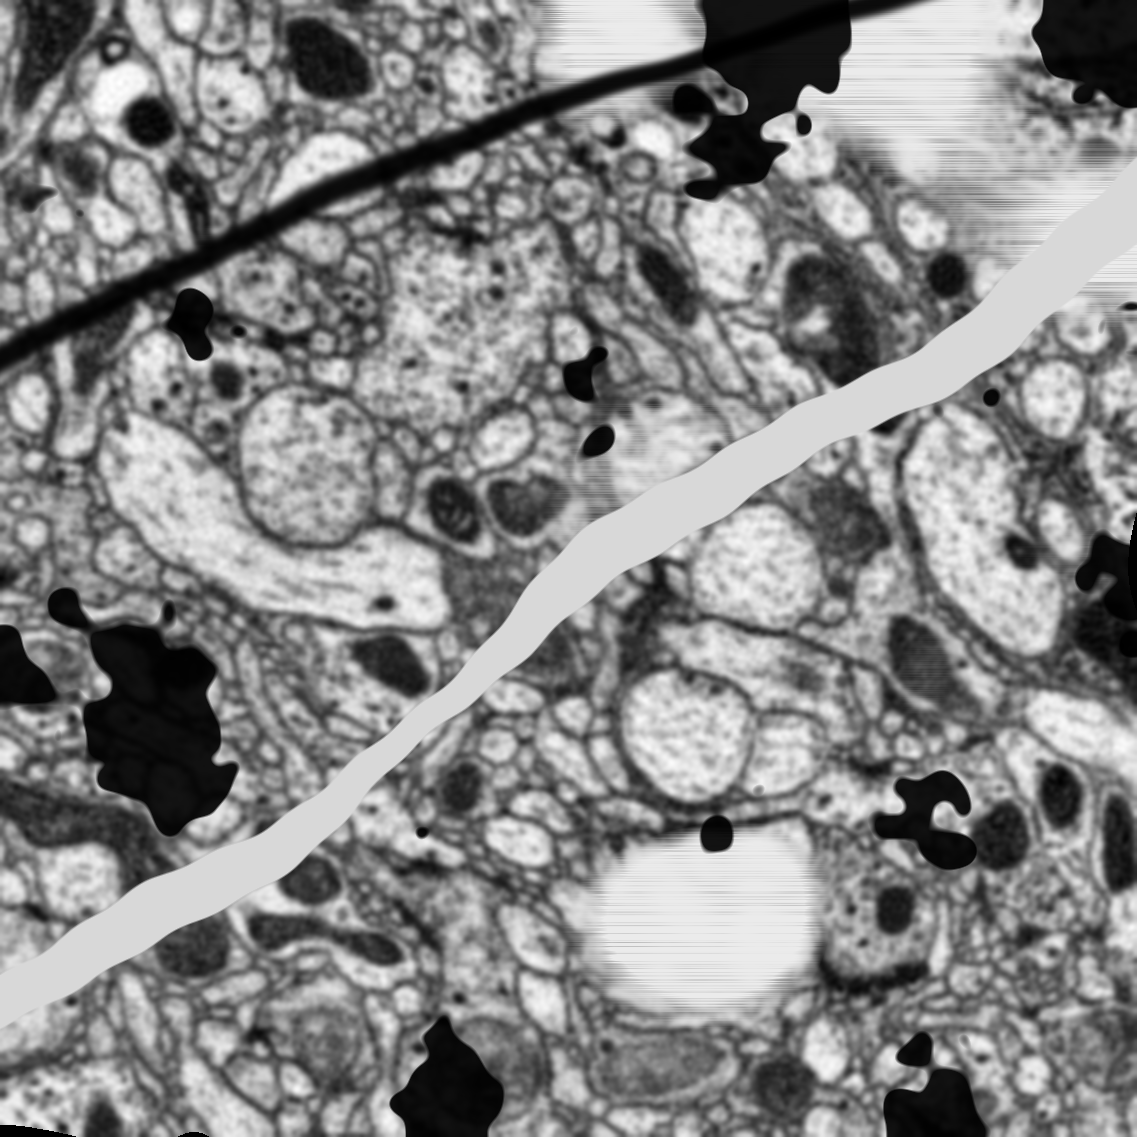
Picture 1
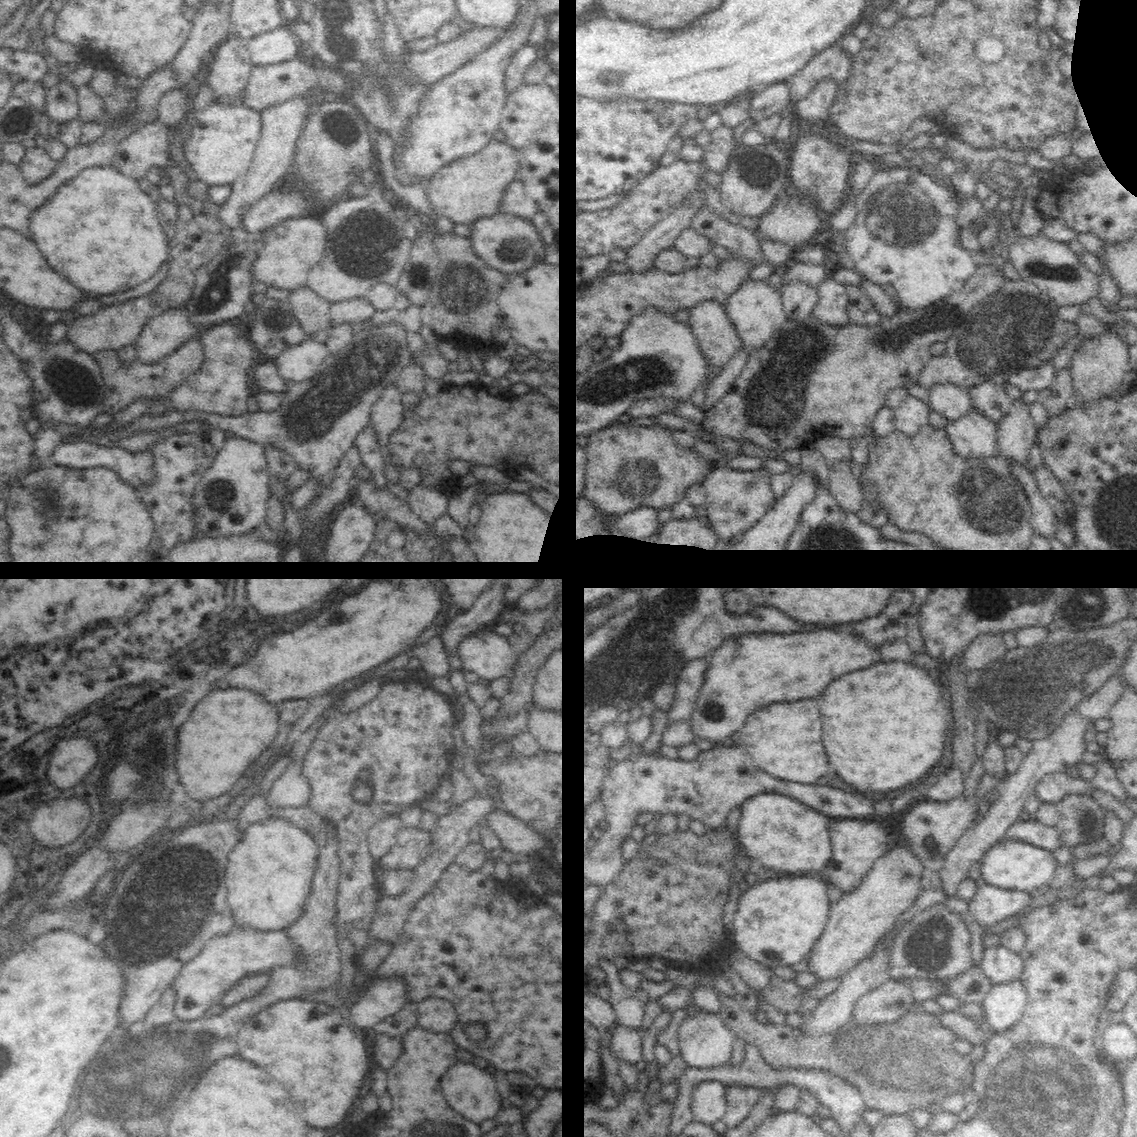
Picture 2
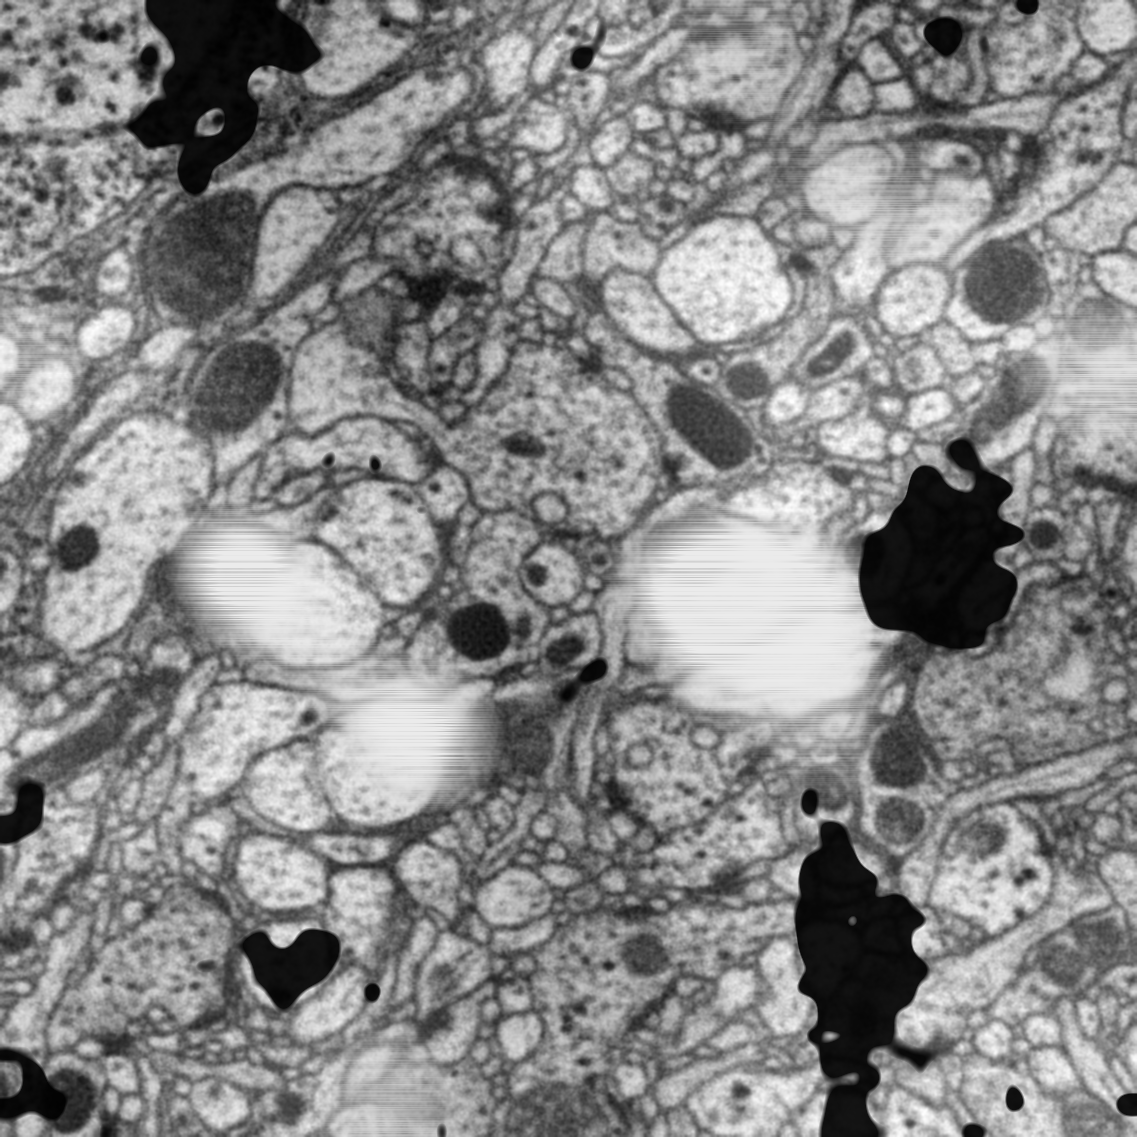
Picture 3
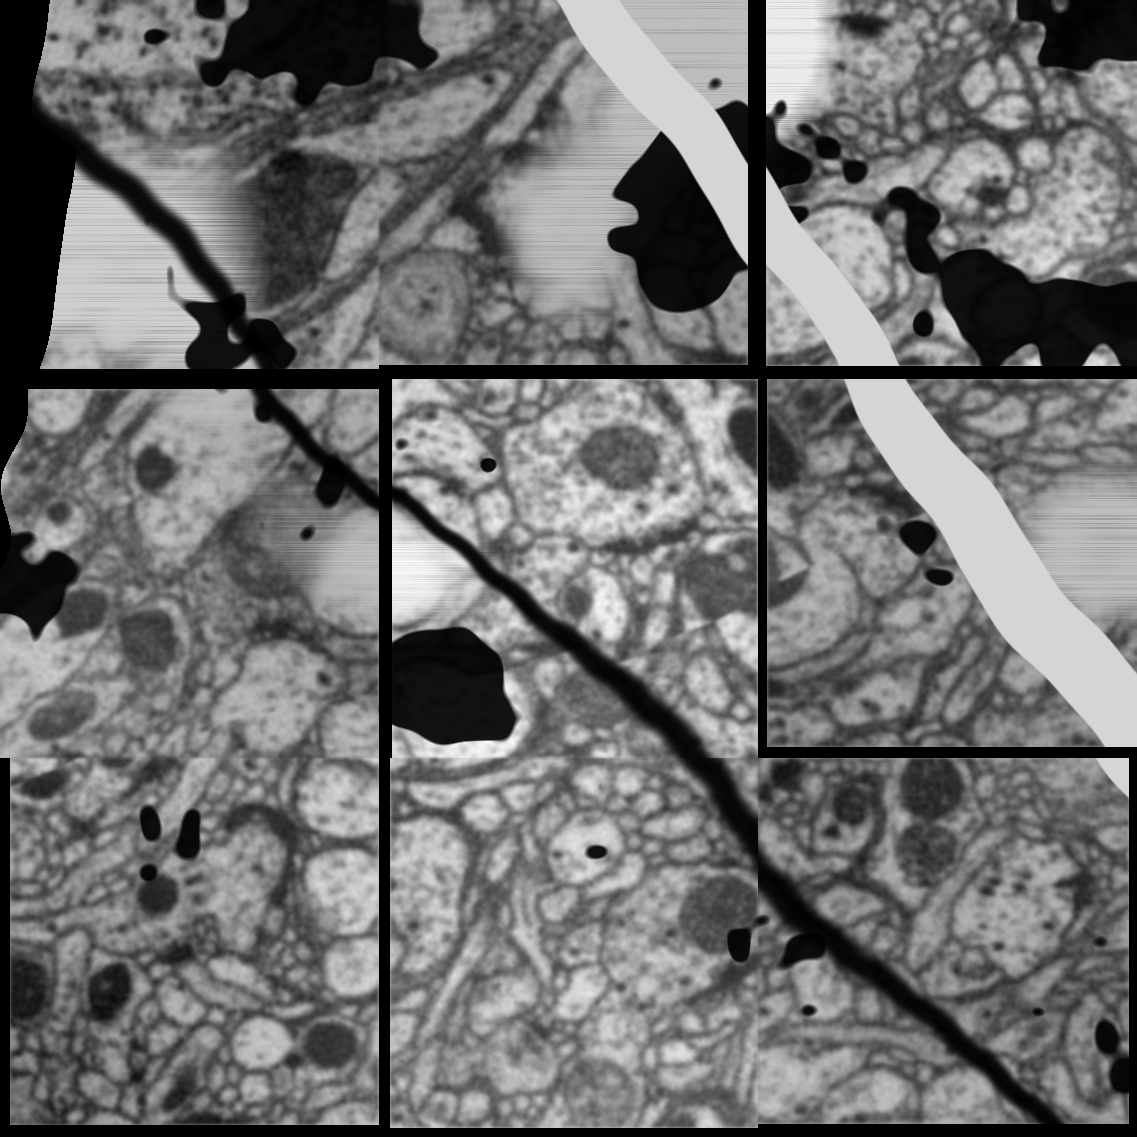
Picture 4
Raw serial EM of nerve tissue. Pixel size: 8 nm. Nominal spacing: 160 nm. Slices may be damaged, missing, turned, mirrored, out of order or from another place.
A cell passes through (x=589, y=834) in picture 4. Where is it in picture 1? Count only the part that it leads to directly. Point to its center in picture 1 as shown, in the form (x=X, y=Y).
(x=526, y=844)

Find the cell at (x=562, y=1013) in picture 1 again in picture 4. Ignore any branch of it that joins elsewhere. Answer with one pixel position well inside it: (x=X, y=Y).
(x=587, y=984)

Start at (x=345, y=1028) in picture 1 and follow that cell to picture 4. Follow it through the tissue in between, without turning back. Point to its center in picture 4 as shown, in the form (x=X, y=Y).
(x=783, y=1082)

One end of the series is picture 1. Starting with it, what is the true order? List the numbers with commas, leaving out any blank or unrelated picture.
1, 2, 3, 4

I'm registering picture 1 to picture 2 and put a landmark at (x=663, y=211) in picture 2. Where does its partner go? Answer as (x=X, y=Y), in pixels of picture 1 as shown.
(x=289, y=725)

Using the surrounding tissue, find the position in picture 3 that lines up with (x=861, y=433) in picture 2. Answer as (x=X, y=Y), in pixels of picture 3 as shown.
(x=951, y=1053)

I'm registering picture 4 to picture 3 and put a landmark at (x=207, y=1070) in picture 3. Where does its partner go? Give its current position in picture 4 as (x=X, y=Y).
(x=254, y=998)

